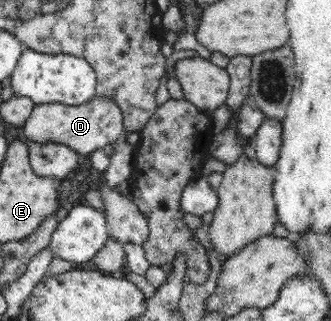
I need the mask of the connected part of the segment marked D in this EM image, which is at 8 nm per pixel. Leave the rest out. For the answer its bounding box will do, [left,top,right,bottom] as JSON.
[22,94,124,155]

